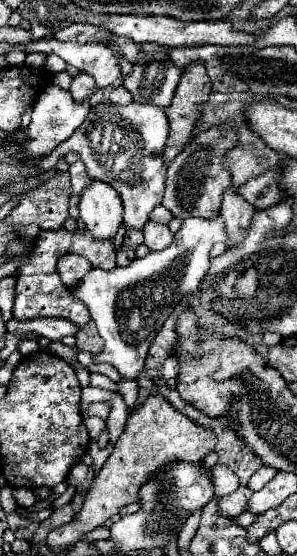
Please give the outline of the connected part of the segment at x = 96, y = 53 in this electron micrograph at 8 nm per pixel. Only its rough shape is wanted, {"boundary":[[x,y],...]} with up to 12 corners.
{"boundary":[[33,40],[25,52],[57,54],[87,70],[99,88],[111,86],[121,68],[105,44]]}

